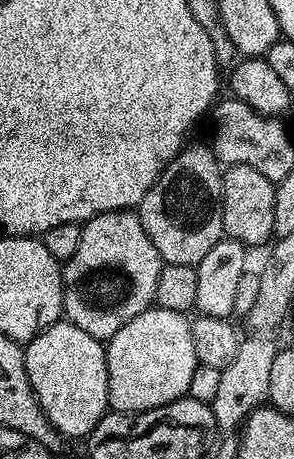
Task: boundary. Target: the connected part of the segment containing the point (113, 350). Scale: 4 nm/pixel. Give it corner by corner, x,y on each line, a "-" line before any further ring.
154,306
140,312
136,320
128,320
116,336
105,343
108,364
108,406
111,411
133,414
140,410
155,410
178,398
189,395
192,372
199,366
196,348
192,344
191,319
186,314
172,312
168,308

